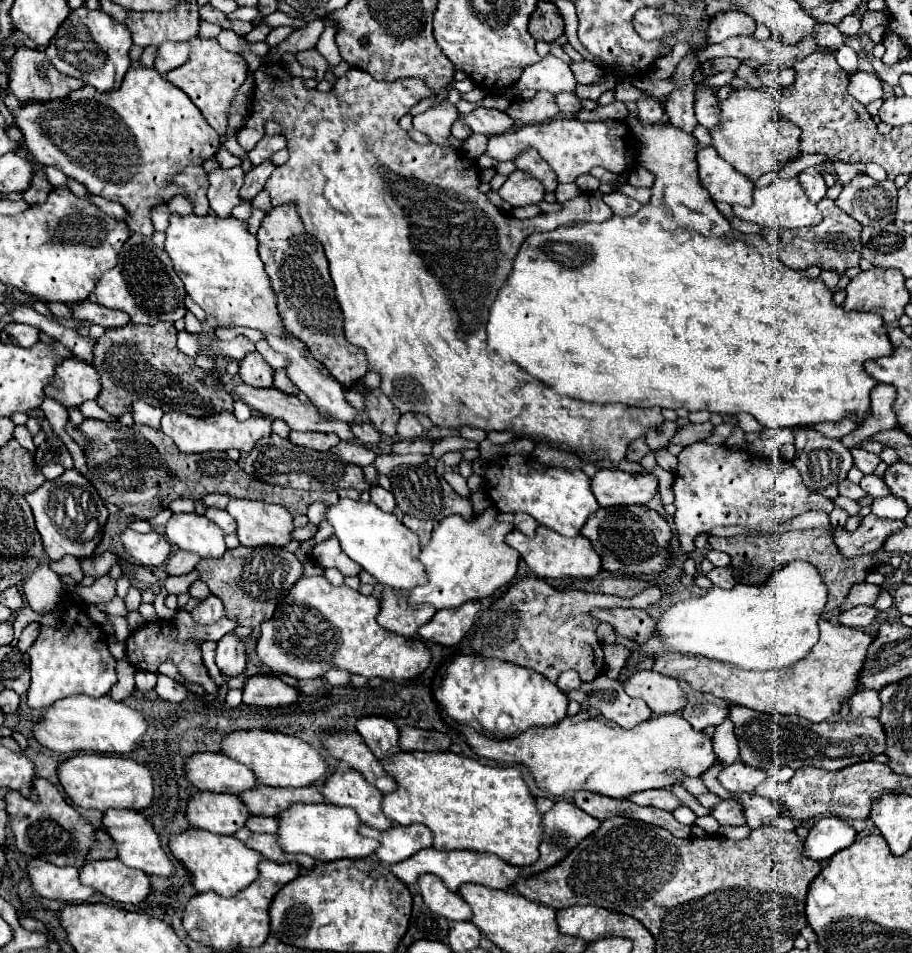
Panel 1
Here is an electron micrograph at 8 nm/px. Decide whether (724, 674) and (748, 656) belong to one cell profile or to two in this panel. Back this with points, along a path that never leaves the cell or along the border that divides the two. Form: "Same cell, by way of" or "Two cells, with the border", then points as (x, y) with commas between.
Two cells, with the border (689, 657), (706, 657), (707, 659), (722, 661), (723, 663), (749, 671), (770, 671), (771, 669), (784, 669), (787, 667)

